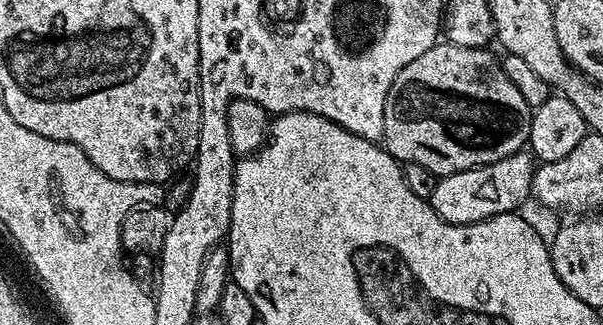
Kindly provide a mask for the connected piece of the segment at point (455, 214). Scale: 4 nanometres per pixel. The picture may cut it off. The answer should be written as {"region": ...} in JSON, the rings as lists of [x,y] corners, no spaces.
{"region":[[[520,152],[505,156],[505,160],[497,160],[497,164],[485,164],[481,168],[469,168],[465,172],[442,175],[437,188],[433,188],[433,196],[429,201],[437,216],[462,226],[492,218],[494,214],[510,214],[518,211],[519,205],[526,198],[532,197],[531,178],[536,169],[536,163],[530,153]]]}

